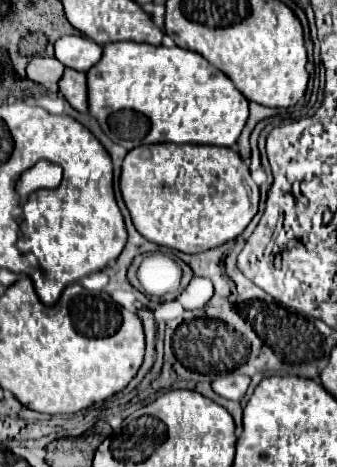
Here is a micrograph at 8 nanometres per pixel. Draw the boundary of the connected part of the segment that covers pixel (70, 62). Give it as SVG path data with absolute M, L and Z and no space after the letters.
M65 35L55 43L55 57L69 69L89 71L103 55L103 47L83 35Z

